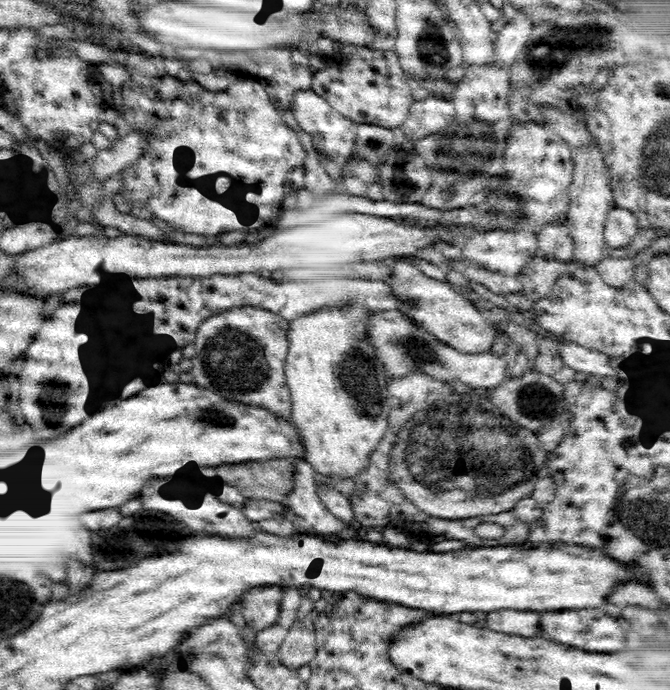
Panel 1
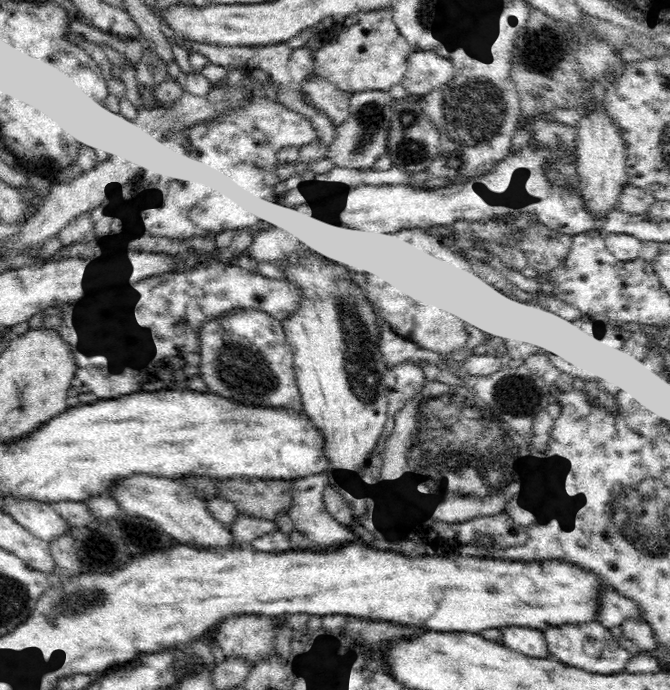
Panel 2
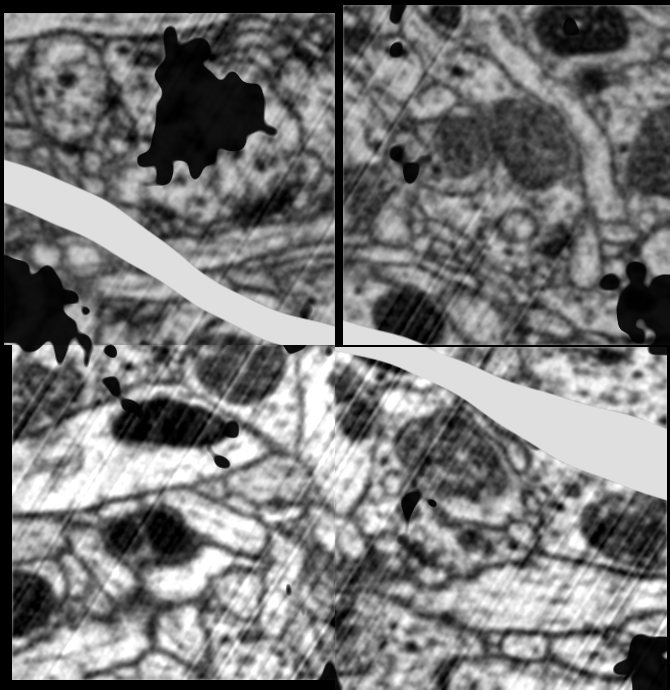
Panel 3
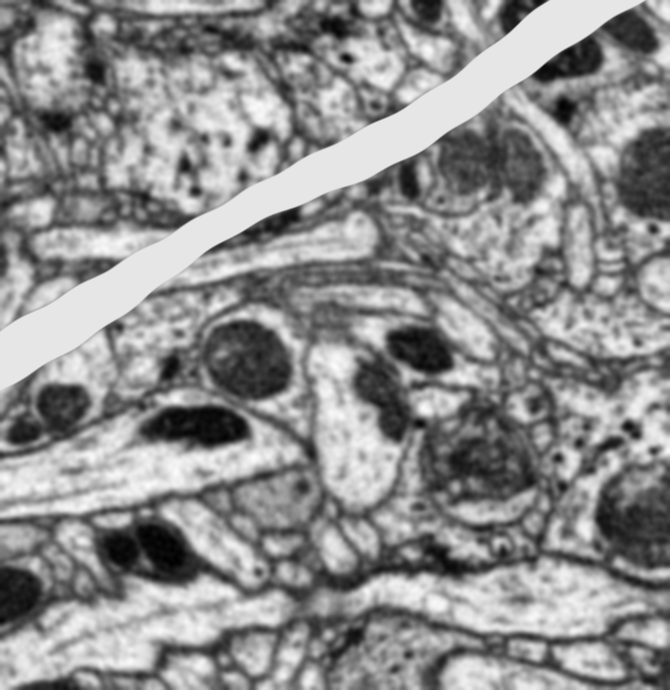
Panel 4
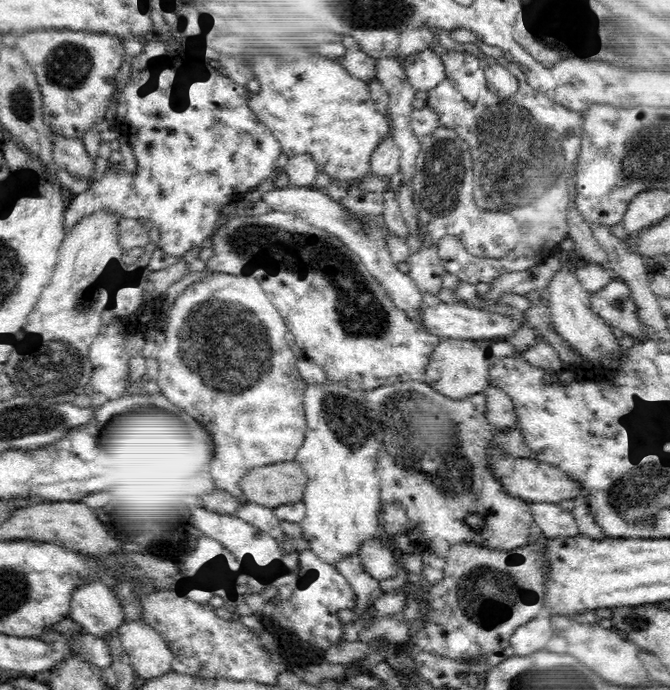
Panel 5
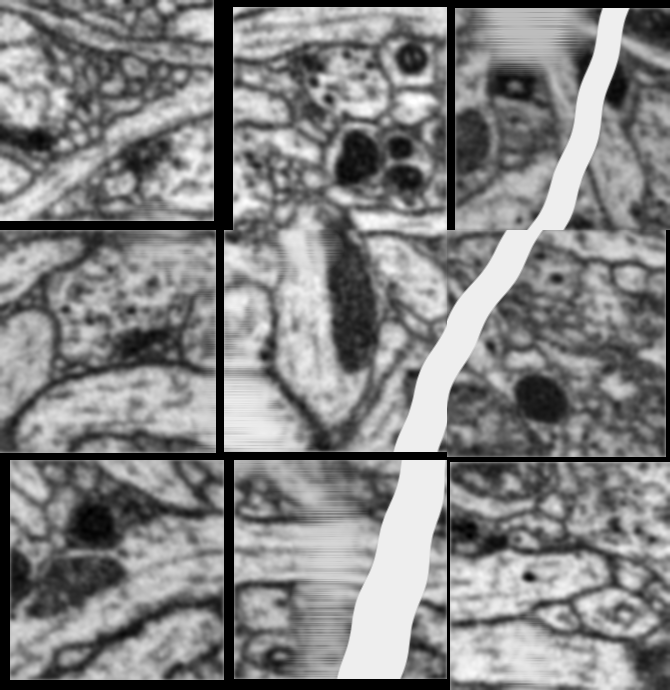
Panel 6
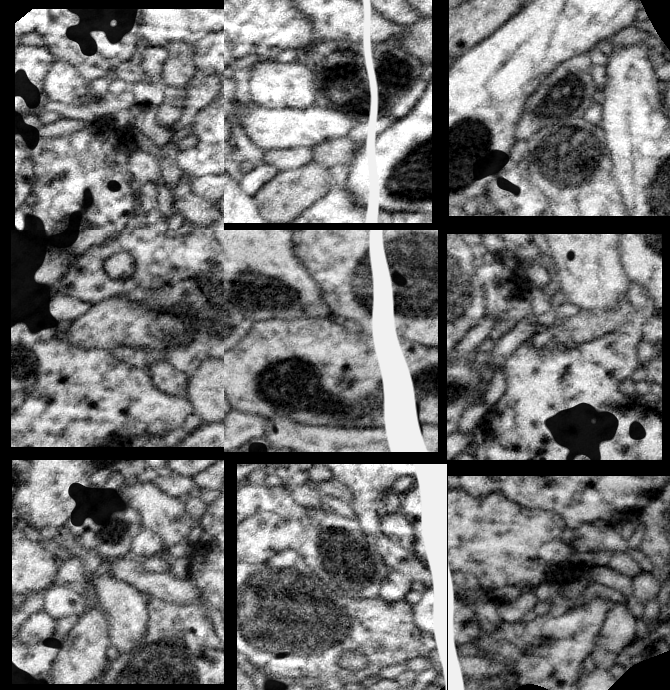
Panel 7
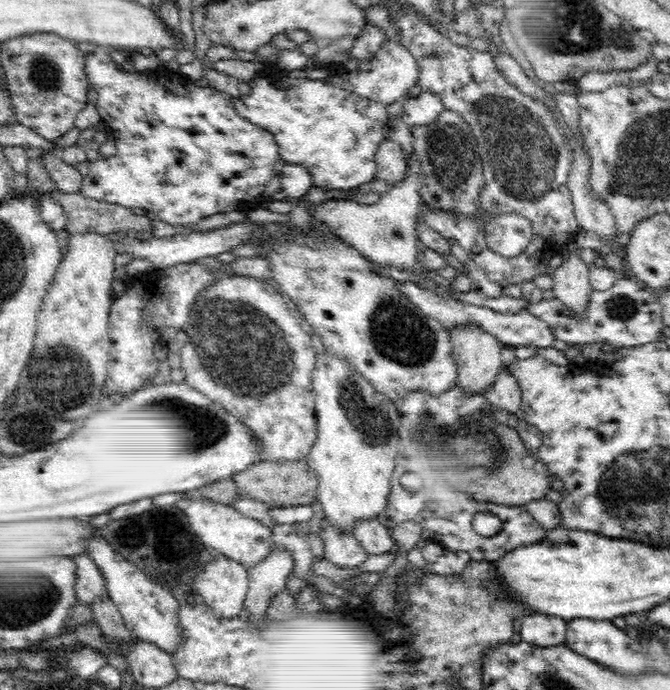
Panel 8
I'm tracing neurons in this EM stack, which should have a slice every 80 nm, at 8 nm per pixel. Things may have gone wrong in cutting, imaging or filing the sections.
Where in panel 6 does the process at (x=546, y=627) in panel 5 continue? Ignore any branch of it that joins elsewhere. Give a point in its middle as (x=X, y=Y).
(x=561, y=617)

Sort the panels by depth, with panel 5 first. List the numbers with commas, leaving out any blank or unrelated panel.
5, 7, 8, 3, 4, 1, 2, 6

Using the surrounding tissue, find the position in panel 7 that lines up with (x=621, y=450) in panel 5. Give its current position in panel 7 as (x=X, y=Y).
(x=47, y=401)

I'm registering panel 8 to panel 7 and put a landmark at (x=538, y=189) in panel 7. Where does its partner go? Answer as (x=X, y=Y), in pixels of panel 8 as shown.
(x=106, y=360)

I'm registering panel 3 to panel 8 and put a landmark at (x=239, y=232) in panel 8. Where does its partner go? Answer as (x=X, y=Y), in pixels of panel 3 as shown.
(x=254, y=238)

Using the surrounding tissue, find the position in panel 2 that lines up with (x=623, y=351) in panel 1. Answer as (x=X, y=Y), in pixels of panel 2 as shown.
(x=621, y=319)

